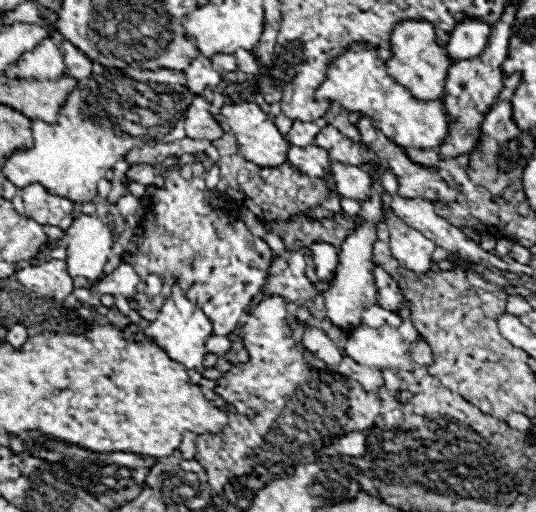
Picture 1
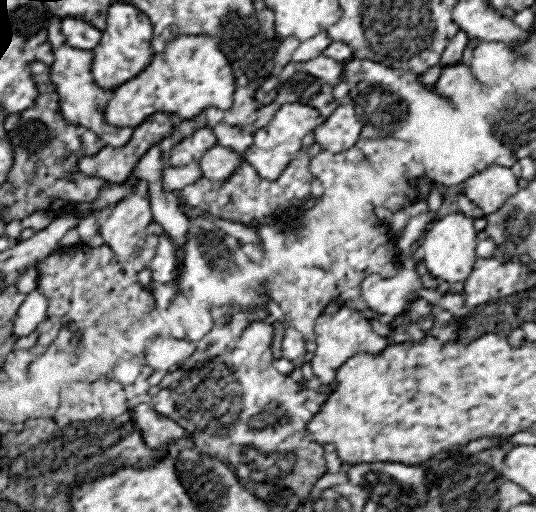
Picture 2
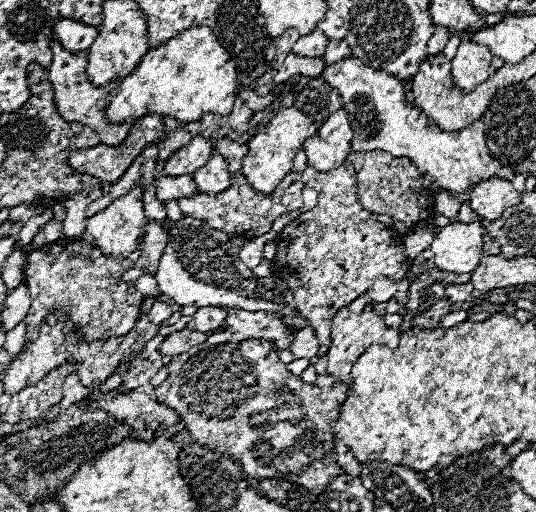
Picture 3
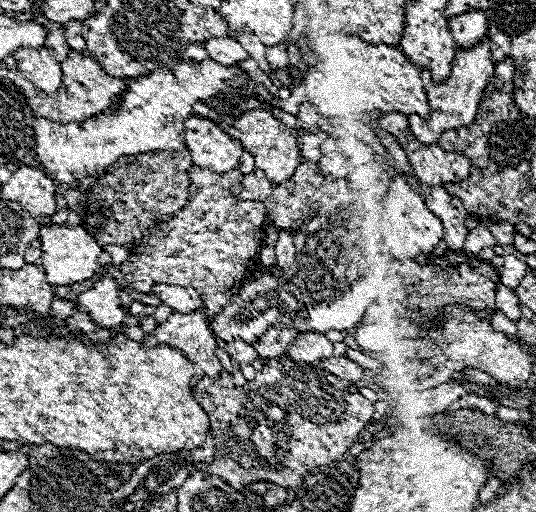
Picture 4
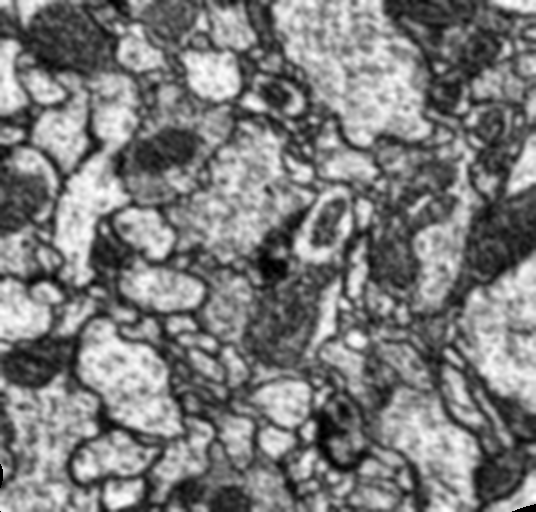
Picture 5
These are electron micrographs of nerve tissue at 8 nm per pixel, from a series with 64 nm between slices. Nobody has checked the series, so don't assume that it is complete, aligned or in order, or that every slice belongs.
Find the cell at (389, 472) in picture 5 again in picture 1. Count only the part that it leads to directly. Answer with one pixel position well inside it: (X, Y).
(510, 326)

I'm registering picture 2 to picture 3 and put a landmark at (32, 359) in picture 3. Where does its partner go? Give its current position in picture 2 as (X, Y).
(50, 353)

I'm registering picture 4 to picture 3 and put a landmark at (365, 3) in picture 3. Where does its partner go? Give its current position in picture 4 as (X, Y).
(161, 5)

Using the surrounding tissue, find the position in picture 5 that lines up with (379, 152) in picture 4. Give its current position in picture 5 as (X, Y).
(217, 387)

